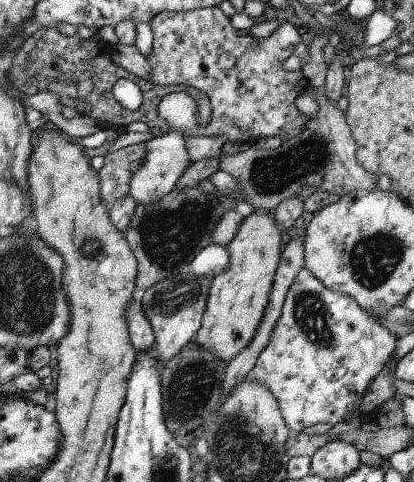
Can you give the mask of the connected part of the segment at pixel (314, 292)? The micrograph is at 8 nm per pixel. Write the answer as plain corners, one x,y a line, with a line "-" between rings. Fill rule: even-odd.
301,268
287,291
281,316
273,324
267,346
259,354
249,380
257,380
269,388
277,399
281,416
291,432
299,432
315,424
339,424
359,414
361,398
369,384
393,358
397,339
379,326
370,313
364,311
354,298
327,288
312,272

